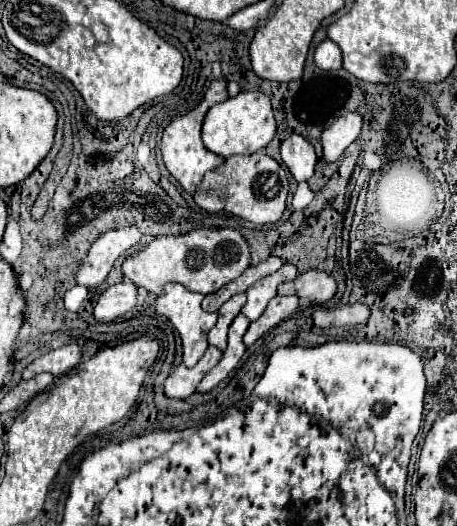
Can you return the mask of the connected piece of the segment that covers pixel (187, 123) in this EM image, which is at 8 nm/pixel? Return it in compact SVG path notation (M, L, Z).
M225 78L213 80L213 82L209 84L209 88L207 88L207 92L205 92L205 96L203 96L203 100L201 100L201 104L199 104L195 110L187 112L185 116L175 118L175 120L163 130L163 138L161 138L163 164L165 164L165 168L169 170L169 174L171 174L189 194L195 192L195 188L197 188L197 184L201 182L201 178L203 178L205 172L215 170L215 168L225 160L225 158L221 158L221 156L209 152L209 150L205 148L205 144L201 142L201 124L203 124L203 118L205 118L207 110L209 110L213 104L225 102L227 98L229 98L229 96L227 96L227 82L225 82Z

